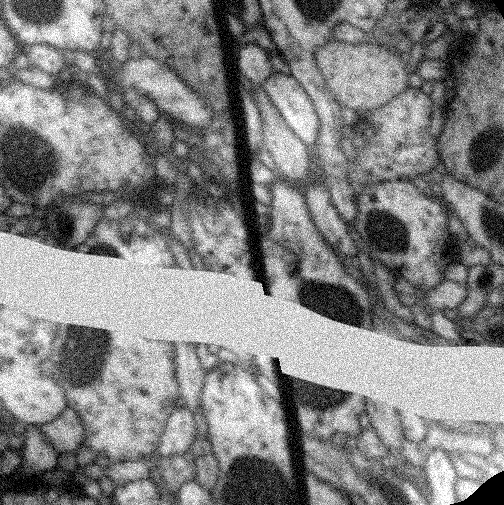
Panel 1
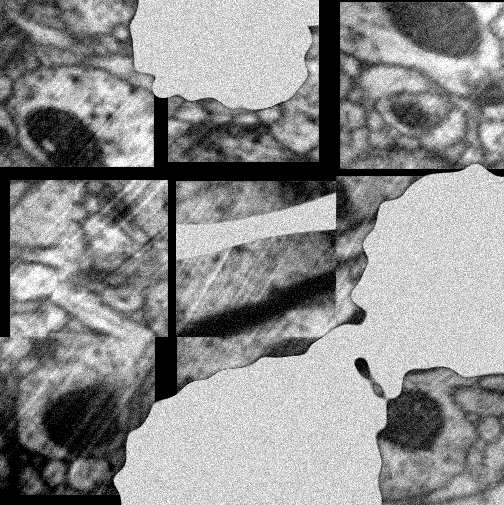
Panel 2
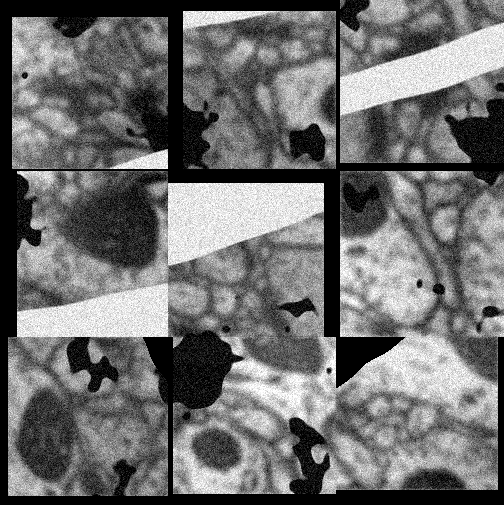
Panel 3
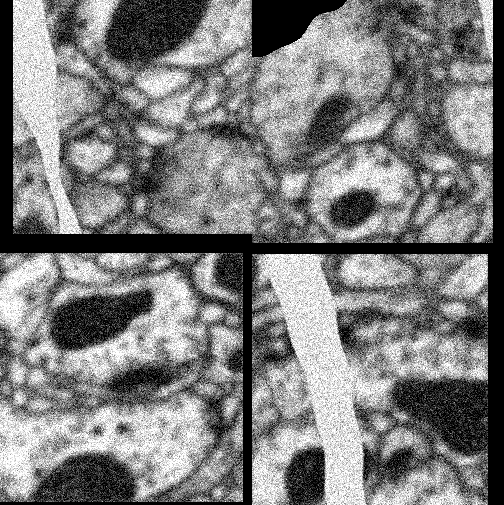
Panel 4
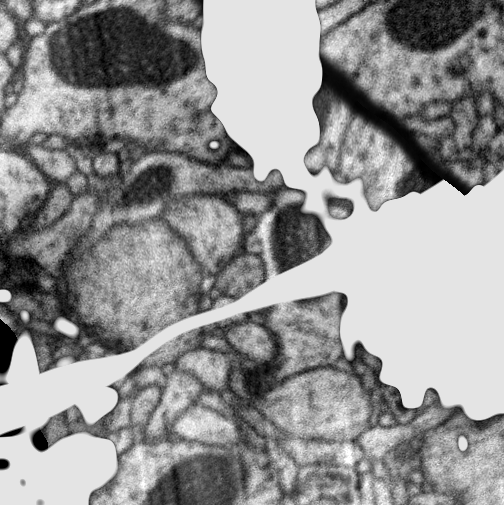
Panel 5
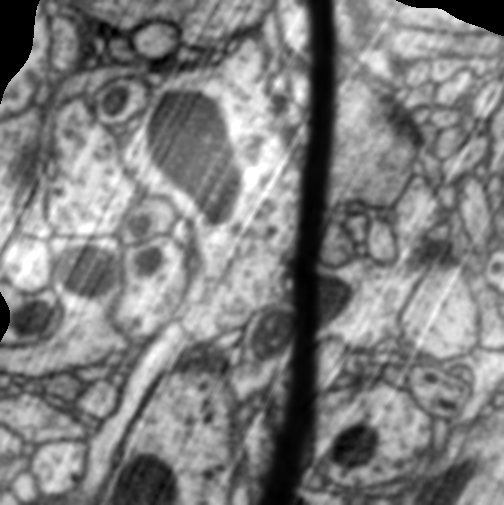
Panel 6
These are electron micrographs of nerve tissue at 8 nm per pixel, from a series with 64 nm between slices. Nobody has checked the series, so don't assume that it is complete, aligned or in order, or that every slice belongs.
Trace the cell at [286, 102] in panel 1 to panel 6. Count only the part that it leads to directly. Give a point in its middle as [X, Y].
[380, 247]

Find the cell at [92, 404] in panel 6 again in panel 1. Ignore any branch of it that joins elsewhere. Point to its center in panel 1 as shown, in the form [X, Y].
[180, 430]

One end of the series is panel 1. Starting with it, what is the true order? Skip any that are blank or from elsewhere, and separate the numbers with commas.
1, 2, 3, 4, 5, 6

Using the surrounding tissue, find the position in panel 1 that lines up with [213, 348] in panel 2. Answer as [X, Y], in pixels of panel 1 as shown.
[245, 406]

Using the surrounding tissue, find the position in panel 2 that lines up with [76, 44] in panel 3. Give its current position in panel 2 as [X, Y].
[293, 154]

